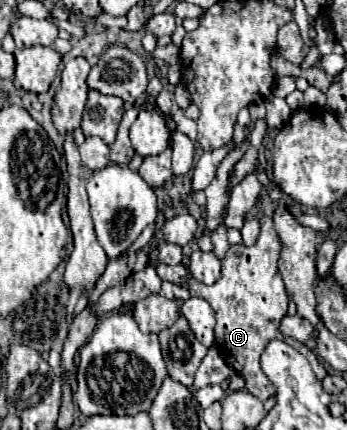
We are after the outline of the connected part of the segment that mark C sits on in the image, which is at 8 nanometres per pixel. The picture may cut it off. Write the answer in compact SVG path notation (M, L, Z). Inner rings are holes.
M264 216L260 220L260 236L254 246L246 248L244 244L230 246L226 252L226 258L222 260L222 276L212 286L206 286L194 278L188 280L188 290L192 296L204 298L216 316L216 344L222 358L228 366L232 366L240 376L246 380L246 390L254 394L260 400L266 400L274 396L274 386L268 380L264 372L260 372L260 354L268 346L270 340L282 340L296 348L302 356L308 356L308 362L312 364L312 370L318 380L326 376L326 370L322 362L298 340L282 336L278 330L278 322L286 316L288 308L288 294L282 282L282 276L278 272L278 258L280 258L280 240L274 230L272 234L272 218Z

